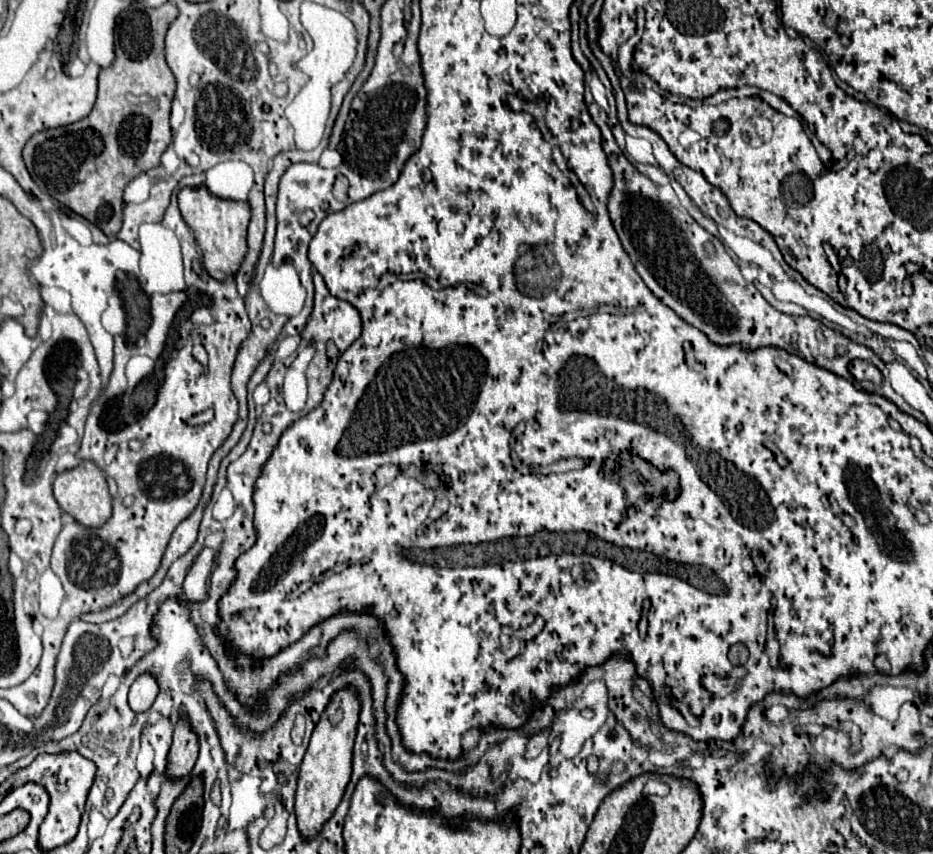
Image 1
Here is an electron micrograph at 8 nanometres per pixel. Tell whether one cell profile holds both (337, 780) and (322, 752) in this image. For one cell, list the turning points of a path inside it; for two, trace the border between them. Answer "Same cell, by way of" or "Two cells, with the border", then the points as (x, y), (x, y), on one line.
Same cell, by way of (333, 764)

